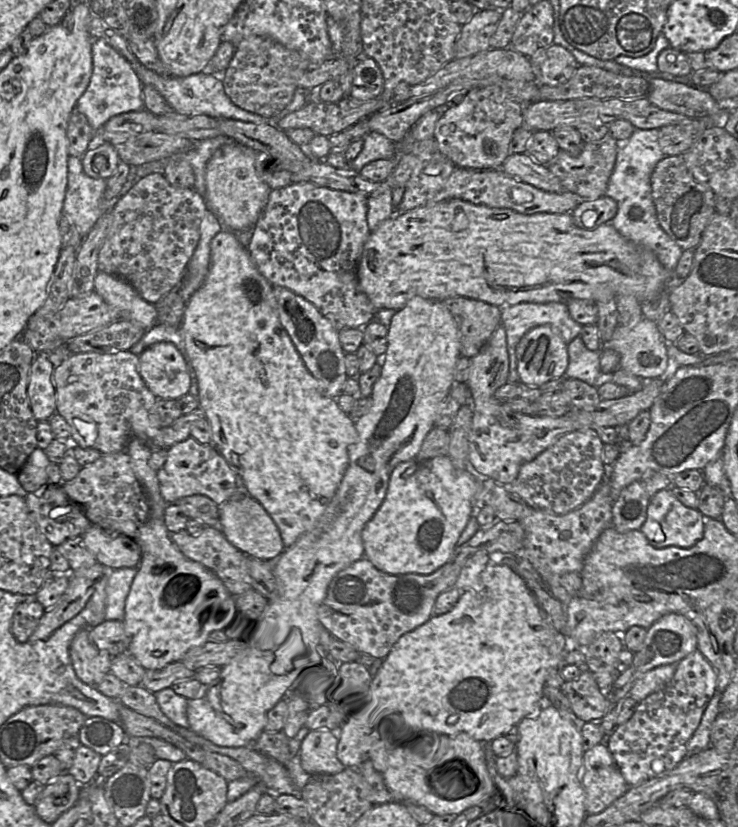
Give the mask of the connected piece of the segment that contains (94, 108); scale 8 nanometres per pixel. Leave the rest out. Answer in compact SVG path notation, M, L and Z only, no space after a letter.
M102 38L92 41L92 75L85 92L78 99L76 109L86 116L95 132L112 117L144 108L142 83L131 64Z

